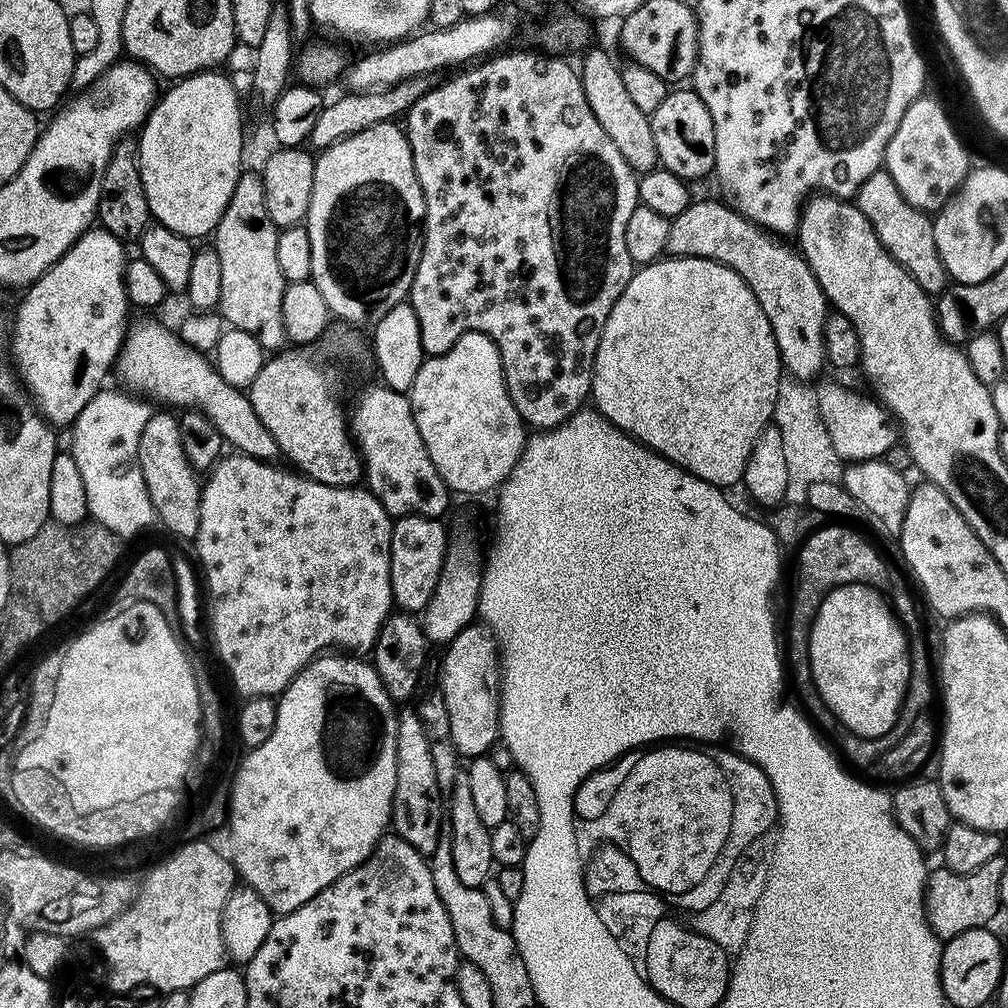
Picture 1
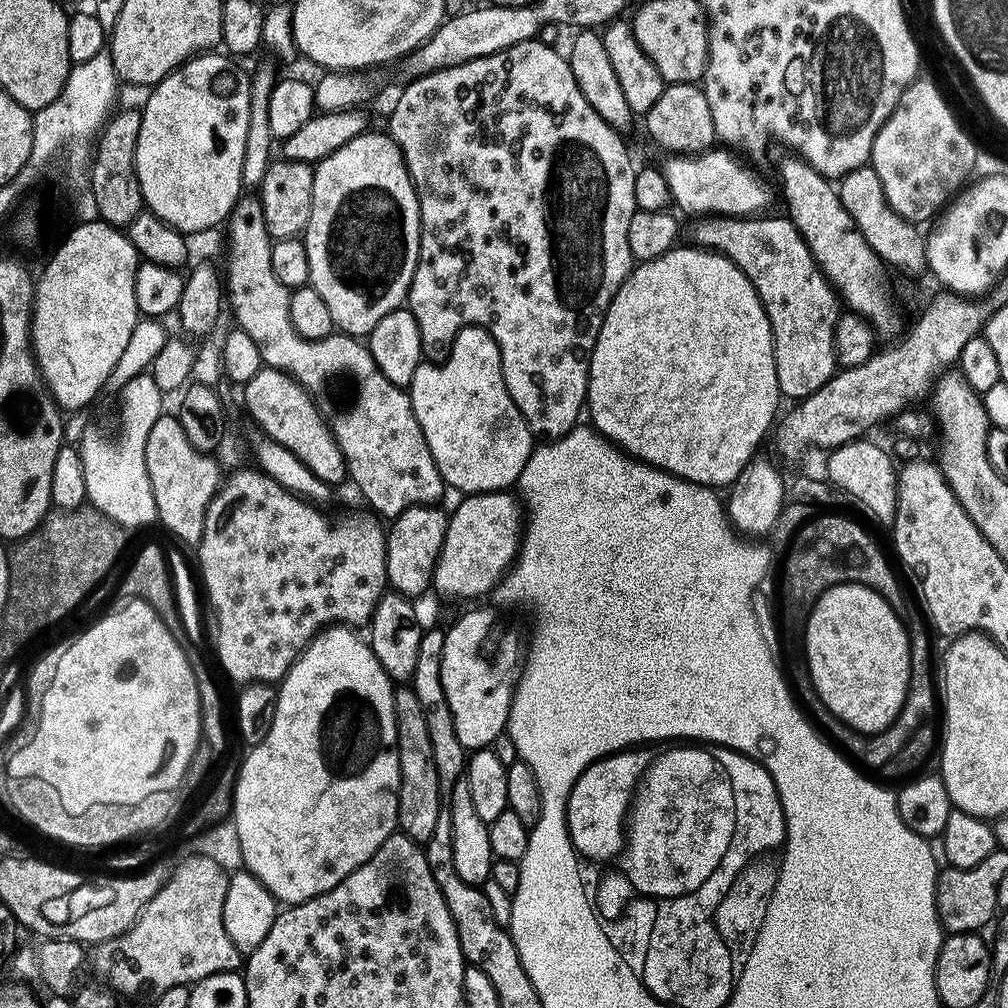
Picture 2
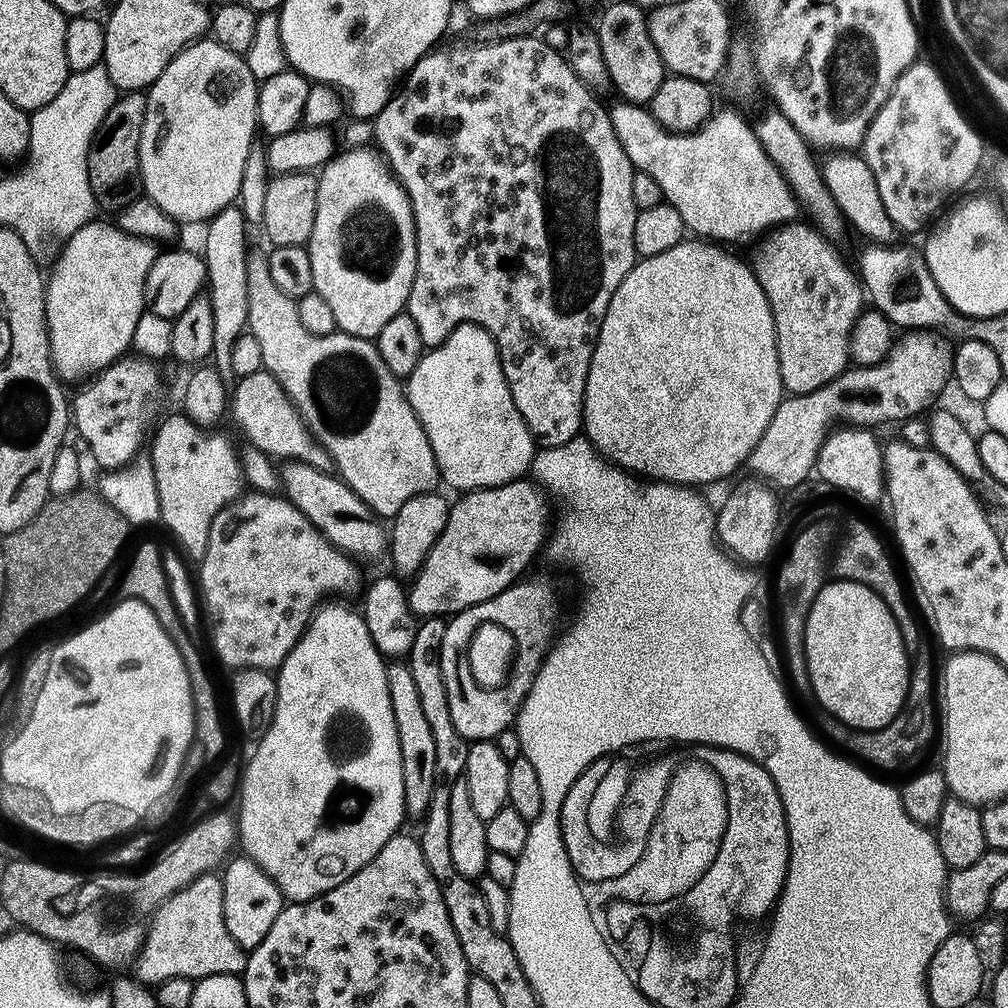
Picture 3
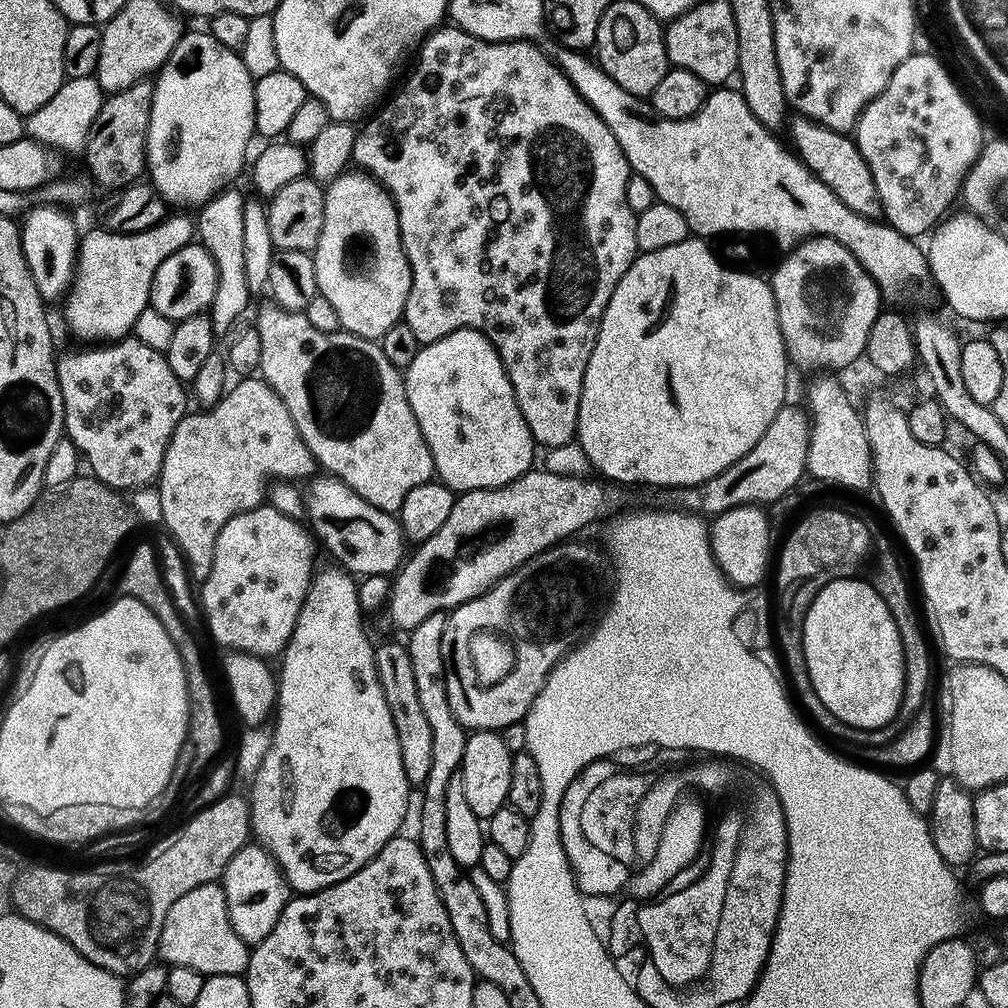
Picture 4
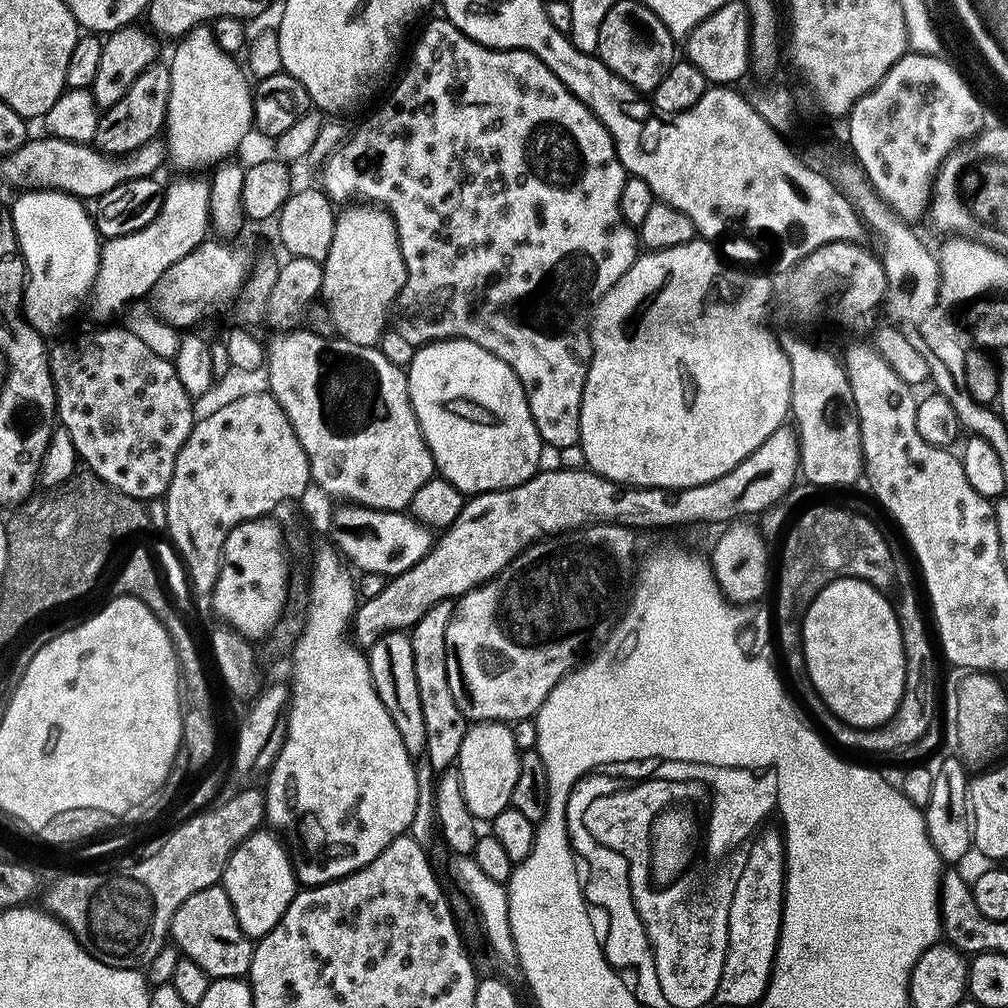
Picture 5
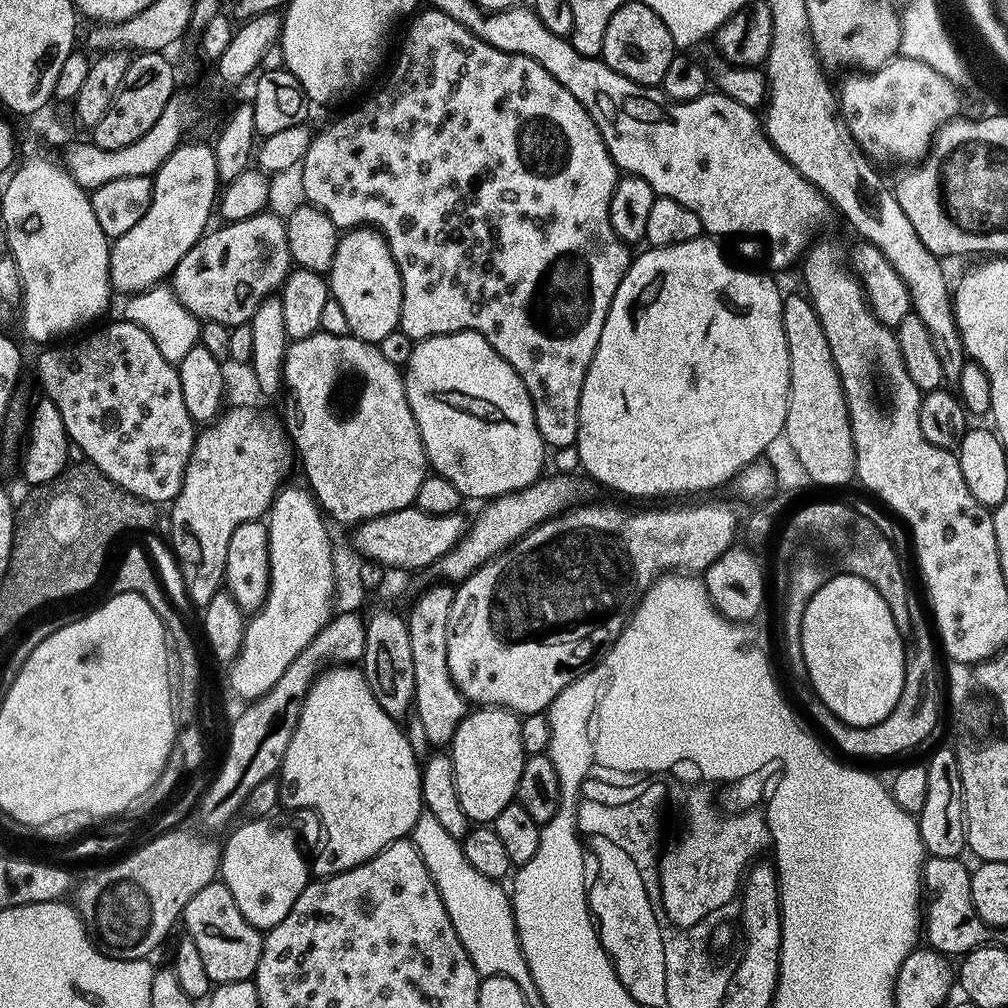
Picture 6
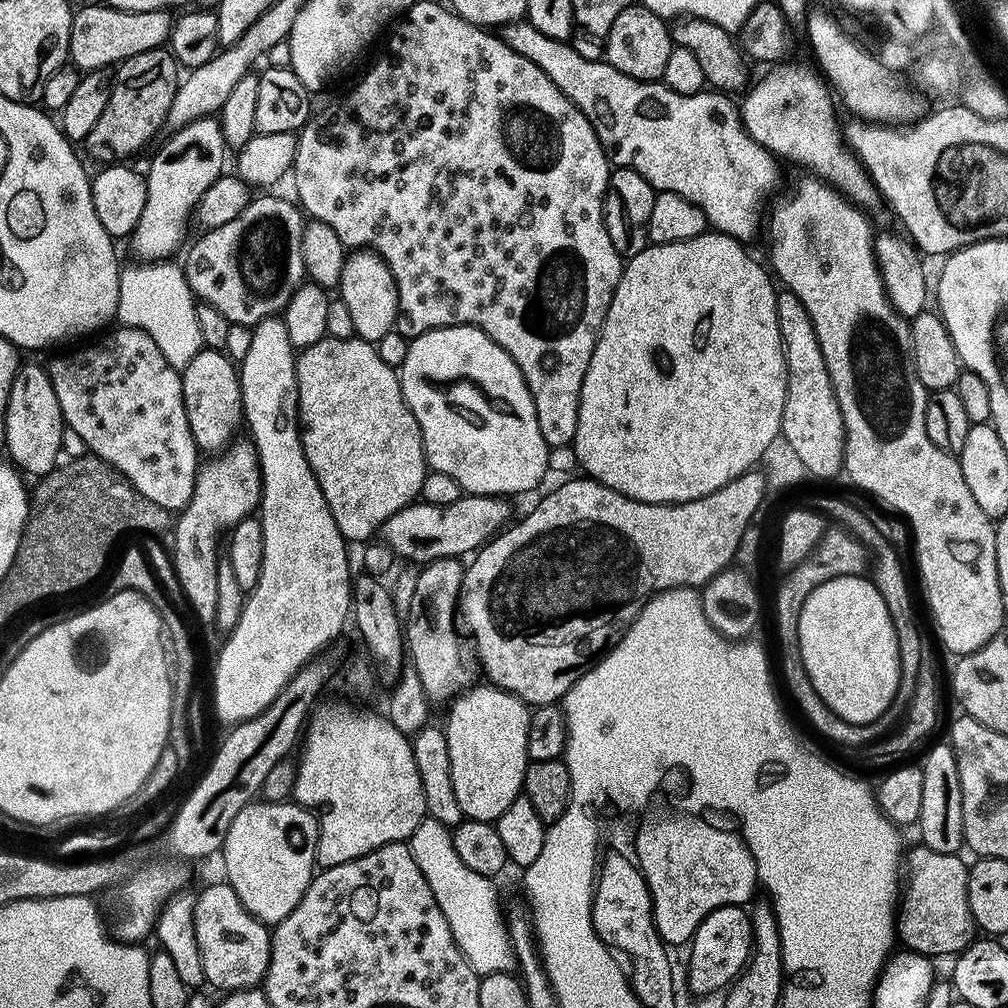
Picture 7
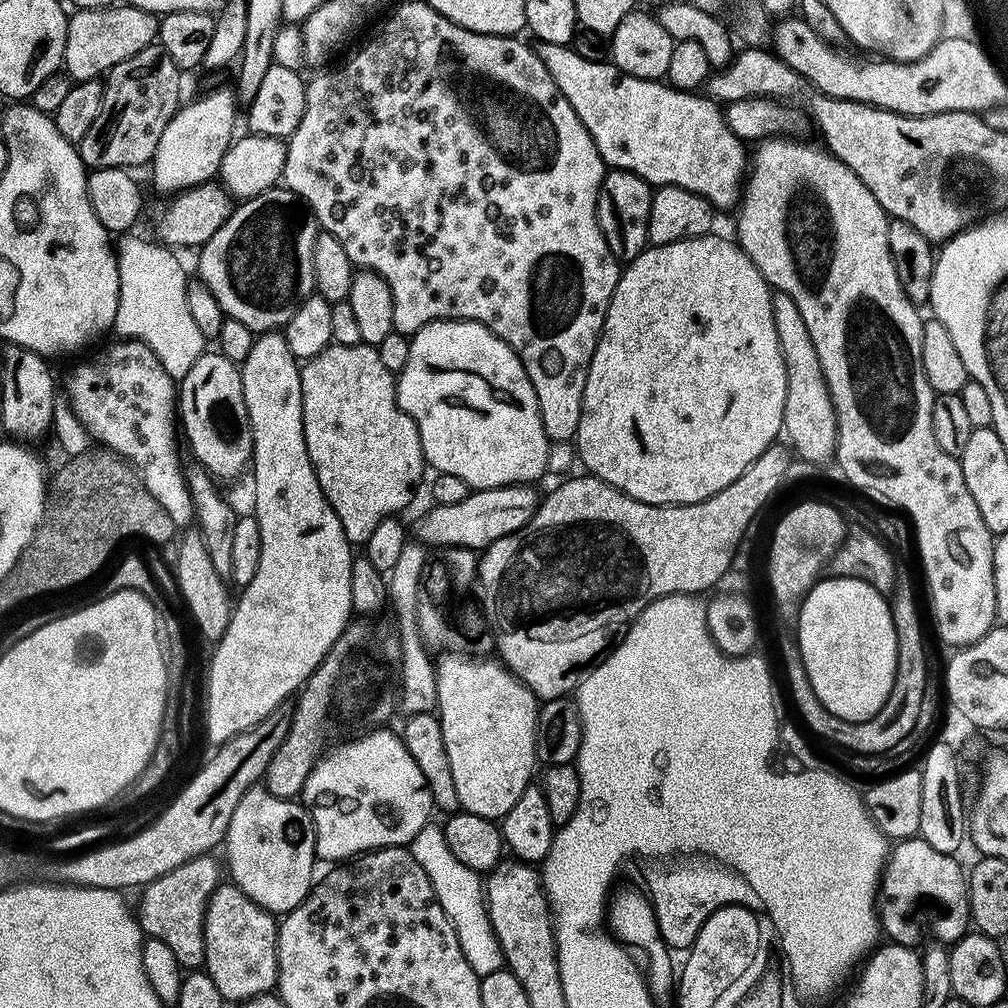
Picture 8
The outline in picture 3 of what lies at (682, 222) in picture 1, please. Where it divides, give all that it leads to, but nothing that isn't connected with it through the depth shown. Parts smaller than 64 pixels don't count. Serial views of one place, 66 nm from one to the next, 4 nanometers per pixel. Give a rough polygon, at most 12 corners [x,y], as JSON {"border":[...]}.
{"border":[[811,223],[750,259],[774,318],[783,386],[847,369],[866,304],[853,265]]}

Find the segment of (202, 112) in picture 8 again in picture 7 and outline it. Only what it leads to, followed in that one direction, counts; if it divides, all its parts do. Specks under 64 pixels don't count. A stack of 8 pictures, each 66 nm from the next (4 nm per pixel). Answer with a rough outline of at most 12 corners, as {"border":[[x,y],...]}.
{"border":[[216,118],[177,128],[146,167],[130,243],[164,262],[225,171]]}

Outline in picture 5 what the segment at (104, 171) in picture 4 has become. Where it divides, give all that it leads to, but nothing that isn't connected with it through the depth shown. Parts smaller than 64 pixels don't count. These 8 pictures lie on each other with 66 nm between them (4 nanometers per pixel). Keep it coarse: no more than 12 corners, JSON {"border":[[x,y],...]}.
{"border":[[160,62],[103,109],[95,147],[133,152],[165,127],[170,74]]}

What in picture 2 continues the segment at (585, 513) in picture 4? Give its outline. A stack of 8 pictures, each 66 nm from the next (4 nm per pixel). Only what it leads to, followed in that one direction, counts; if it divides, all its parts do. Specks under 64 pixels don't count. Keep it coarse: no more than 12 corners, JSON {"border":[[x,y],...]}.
{"border":[[477,492],[451,509],[431,591],[489,595],[516,563],[522,504]]}

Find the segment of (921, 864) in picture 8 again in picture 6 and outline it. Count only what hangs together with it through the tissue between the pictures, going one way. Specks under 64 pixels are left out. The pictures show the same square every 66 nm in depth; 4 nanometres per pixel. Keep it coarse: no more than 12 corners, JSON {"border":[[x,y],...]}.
{"border":[[928,856],[922,936],[945,958],[983,948],[974,910],[960,858]]}

